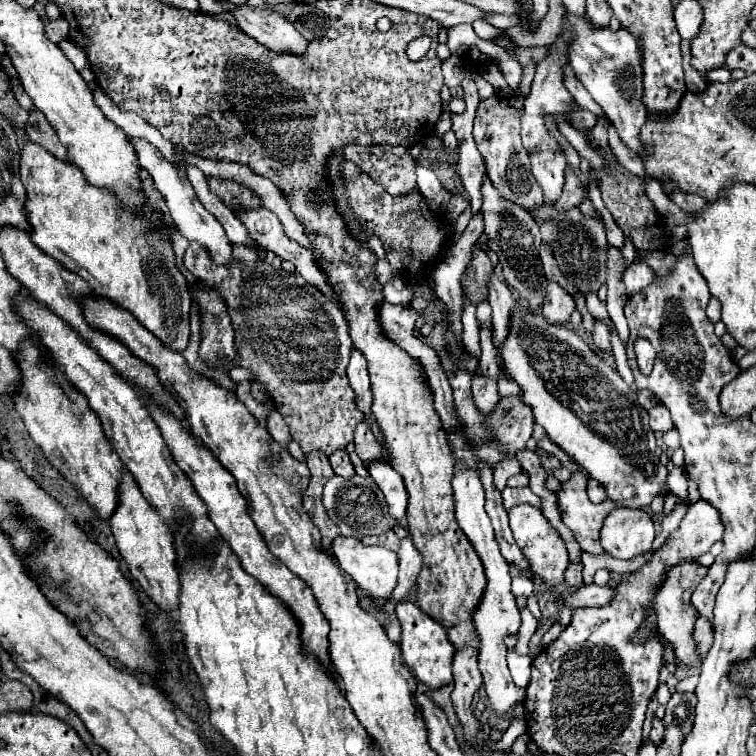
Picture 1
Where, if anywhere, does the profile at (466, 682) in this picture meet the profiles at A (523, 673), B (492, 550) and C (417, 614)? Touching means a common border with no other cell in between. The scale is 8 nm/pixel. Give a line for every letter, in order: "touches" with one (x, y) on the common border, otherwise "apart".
A: apart
B: touches (478, 667)
C: touches (451, 665)

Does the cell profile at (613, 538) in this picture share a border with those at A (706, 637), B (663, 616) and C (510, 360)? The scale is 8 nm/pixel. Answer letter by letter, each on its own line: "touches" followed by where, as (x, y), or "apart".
A: apart
B: apart
C: touches (632, 507)

